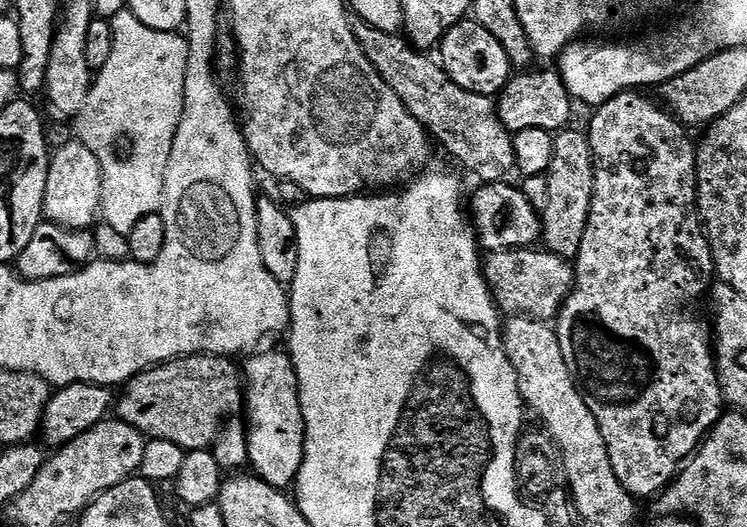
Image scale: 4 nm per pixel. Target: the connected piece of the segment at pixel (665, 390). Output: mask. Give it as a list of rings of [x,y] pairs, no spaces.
[[[629,90],[620,92],[593,111],[596,113],[592,116],[592,125],[586,128],[586,135],[596,159],[596,181],[590,206],[590,218],[586,226],[586,234],[582,238],[580,254],[574,261],[576,283],[554,324],[556,337],[560,339],[562,354],[566,358],[566,366],[570,370],[572,379],[576,381],[576,387],[584,397],[586,406],[594,414],[602,438],[606,442],[614,474],[618,482],[622,482],[624,489],[633,498],[659,496],[680,475],[684,465],[692,459],[702,441],[720,421],[722,409],[725,407],[724,393],[720,391],[720,377],[714,355],[714,344],[710,339],[709,325],[707,328],[702,321],[696,320],[694,313],[684,309],[687,304],[695,302],[696,296],[702,295],[708,287],[709,289],[713,287],[713,277],[711,275],[710,277],[700,276],[699,270],[696,269],[700,260],[707,261],[710,256],[710,245],[702,231],[702,221],[698,215],[696,202],[698,148],[694,140],[692,144],[691,138],[688,137],[689,129],[681,124],[675,115],[669,114],[655,99],[653,100],[647,100],[639,91]]]

